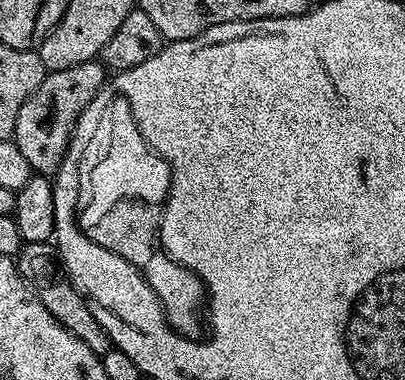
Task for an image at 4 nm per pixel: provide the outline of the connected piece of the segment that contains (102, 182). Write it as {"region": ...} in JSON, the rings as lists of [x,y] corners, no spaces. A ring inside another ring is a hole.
{"region":[[[115,96],[104,108],[100,118],[96,119],[93,132],[86,135],[85,142],[83,162],[81,158],[82,167],[88,168],[85,170],[85,201],[77,214],[79,228],[85,237],[88,238],[95,222],[109,216],[107,208],[161,208],[166,202],[171,183],[169,164],[141,136],[139,124],[122,96]]]}

